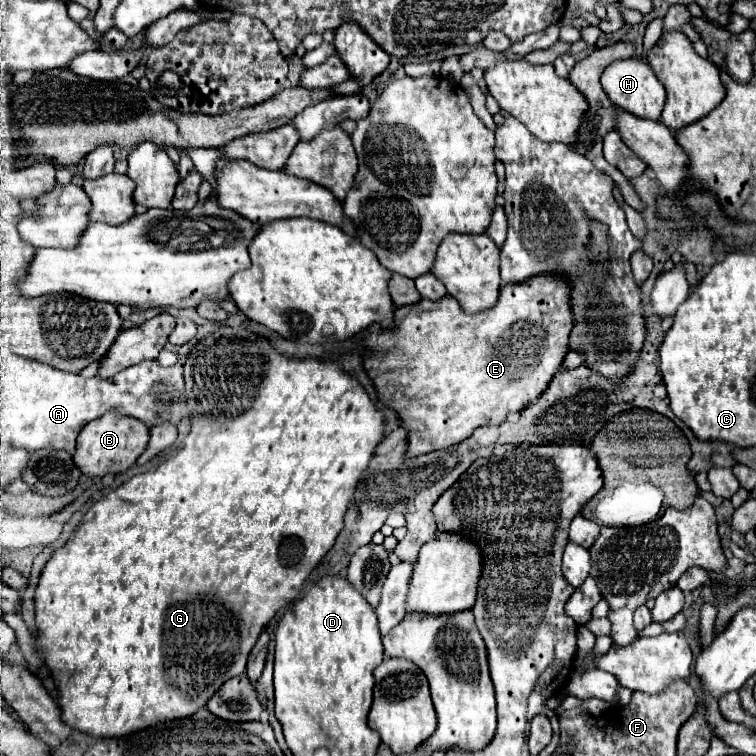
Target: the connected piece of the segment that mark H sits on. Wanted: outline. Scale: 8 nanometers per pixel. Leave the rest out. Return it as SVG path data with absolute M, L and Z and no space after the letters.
M628 58L628 60L618 60L612 62L608 70L602 72L602 88L612 100L614 106L638 116L638 118L650 118L650 120L660 120L664 102L666 102L666 92L656 74L652 72L650 64L644 62L642 58Z

